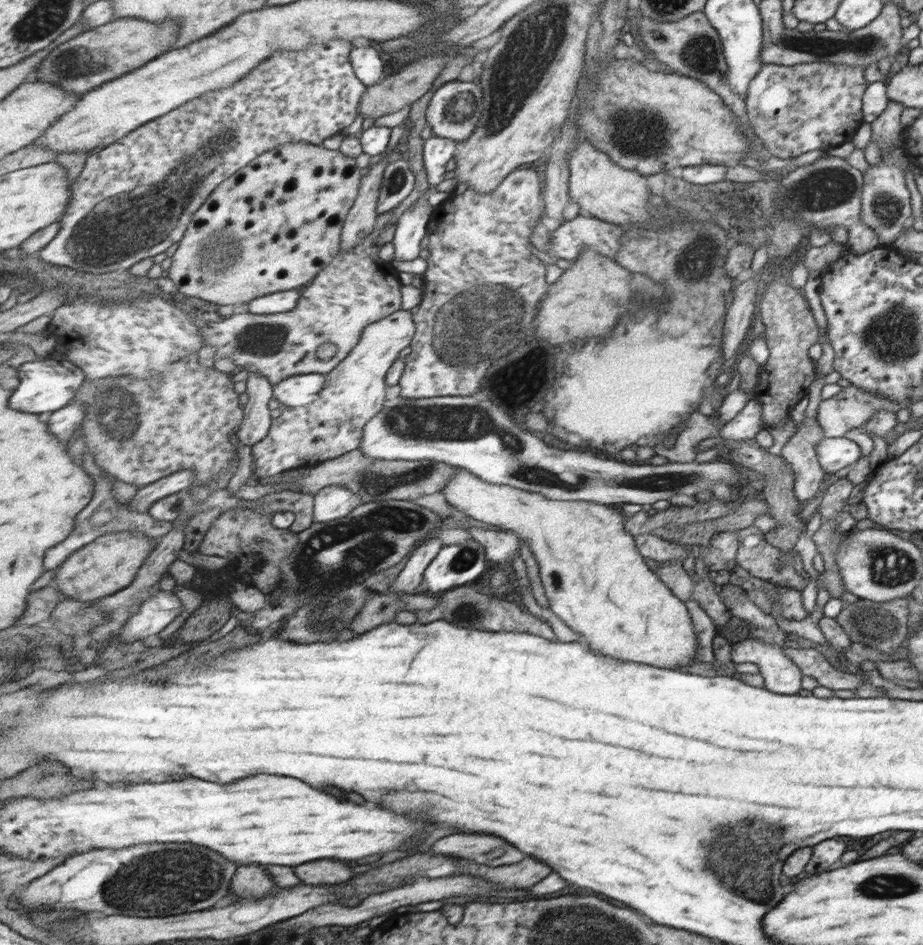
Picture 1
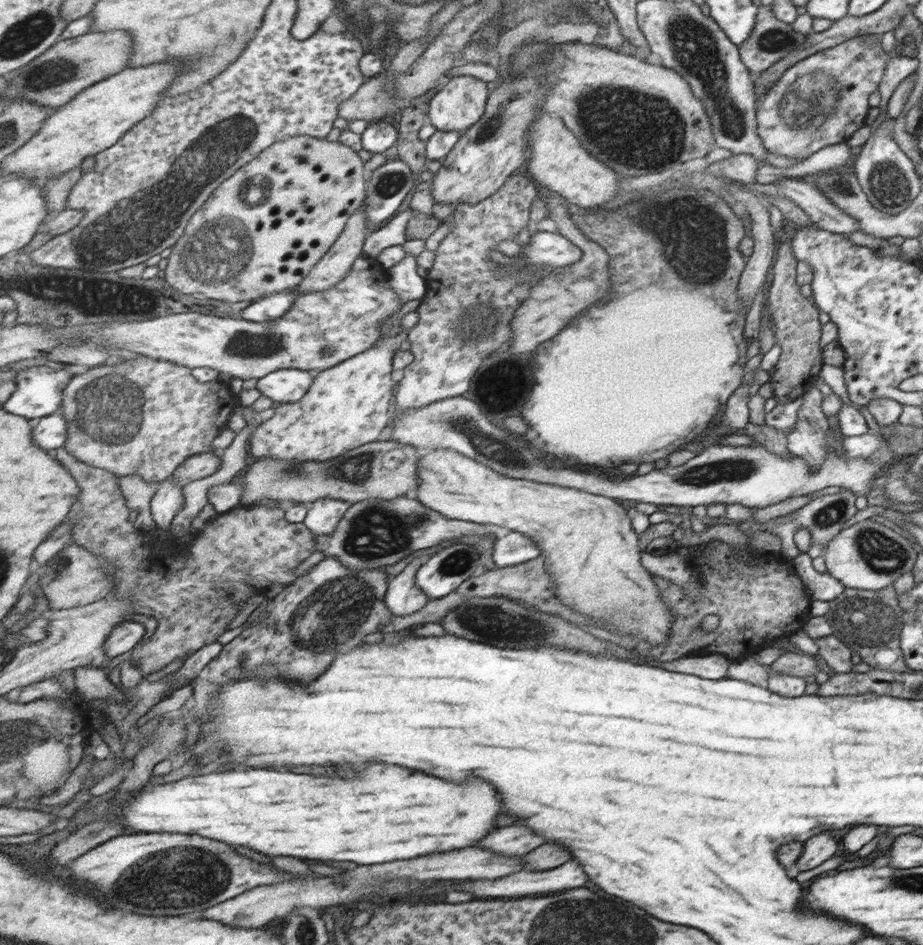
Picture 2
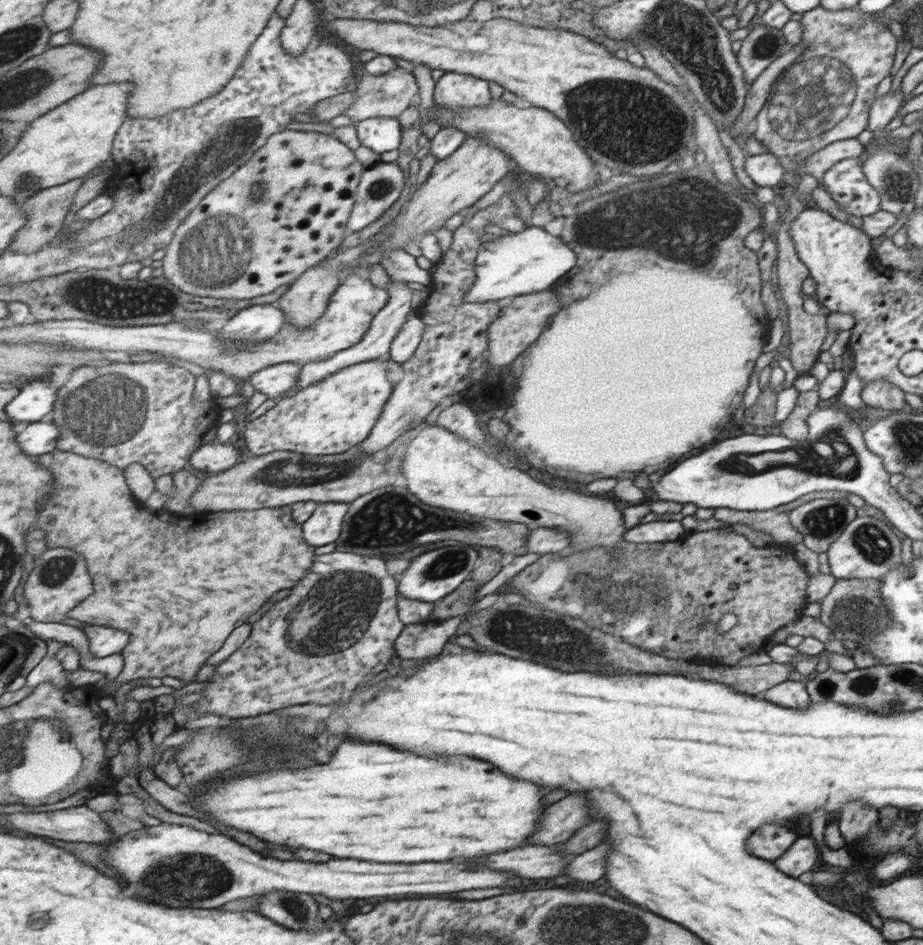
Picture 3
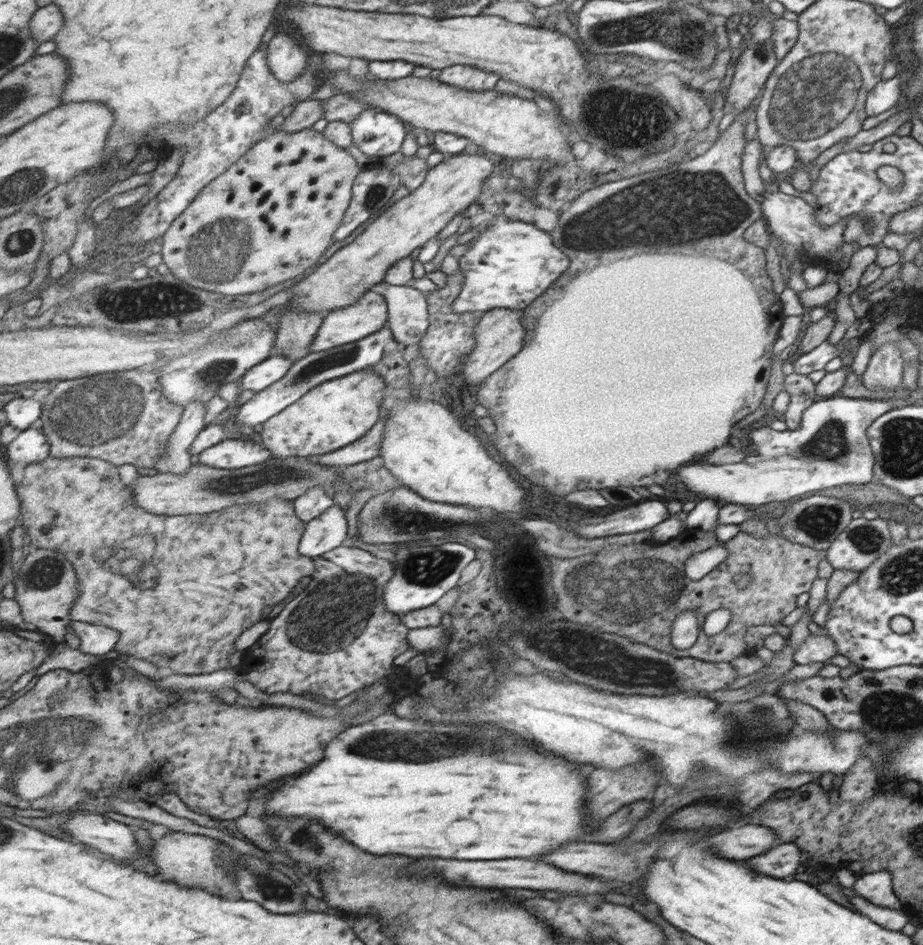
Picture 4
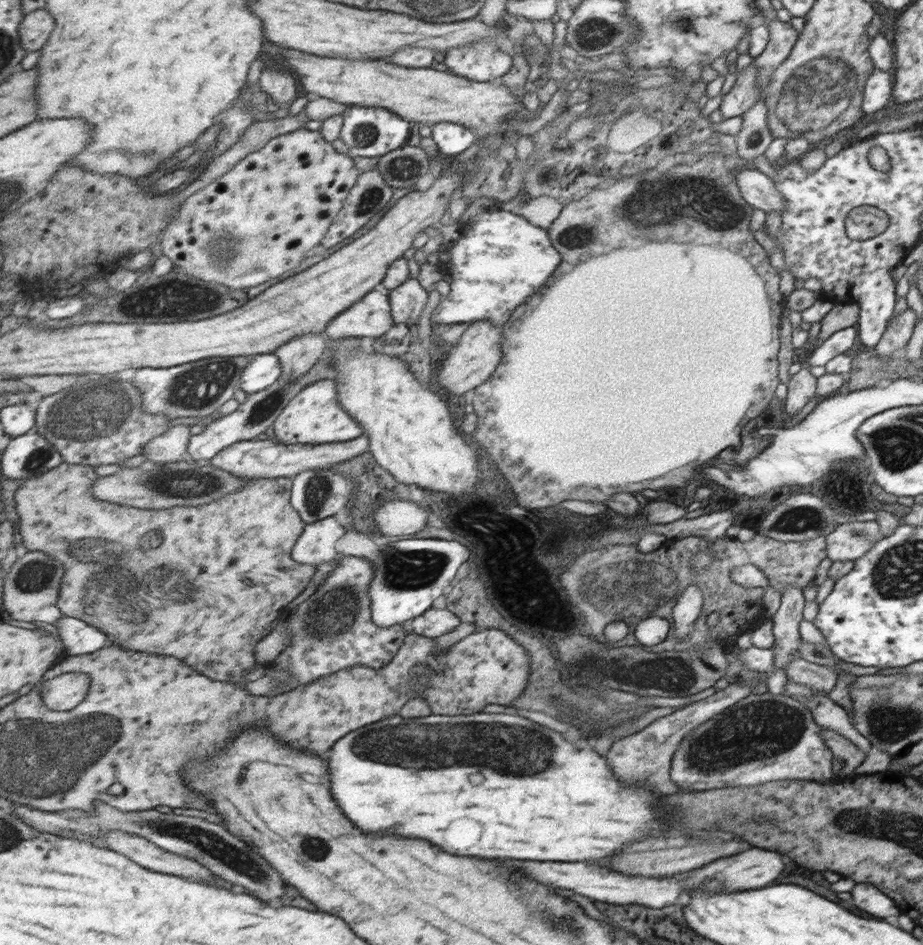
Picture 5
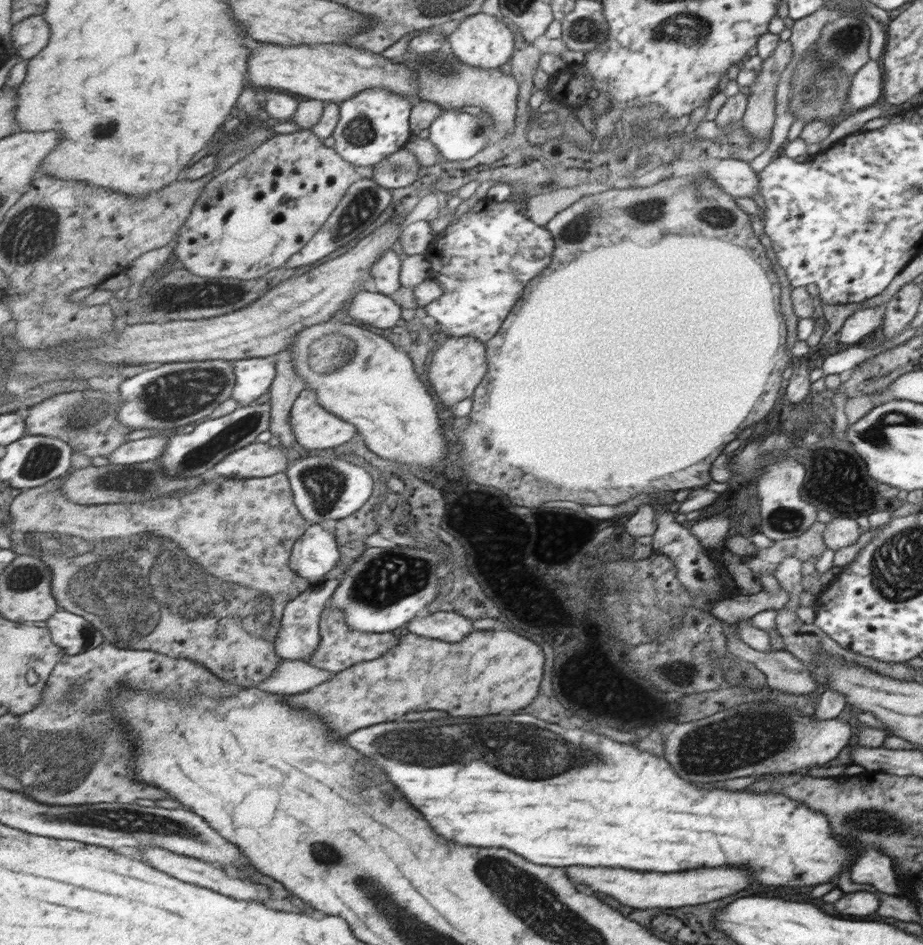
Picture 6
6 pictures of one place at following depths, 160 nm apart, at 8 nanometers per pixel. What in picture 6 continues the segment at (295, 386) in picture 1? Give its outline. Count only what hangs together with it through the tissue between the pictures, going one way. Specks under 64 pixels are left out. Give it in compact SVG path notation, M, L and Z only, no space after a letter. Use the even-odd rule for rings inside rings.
M265 357L235 363L236 385L232 398L238 406L247 406L267 398L276 377L276 363L271 364Z

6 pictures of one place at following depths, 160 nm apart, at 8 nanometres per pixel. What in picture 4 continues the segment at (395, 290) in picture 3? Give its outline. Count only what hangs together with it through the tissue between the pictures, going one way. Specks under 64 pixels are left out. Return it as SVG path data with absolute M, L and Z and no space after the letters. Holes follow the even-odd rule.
M389 324L377 333L370 334L368 337L357 342L344 344L343 346L336 346L331 350L323 352L311 352L305 358L299 359L295 362L290 371L279 382L273 383L269 388L263 392L255 393L255 395L248 400L243 406L240 406L238 414L236 415L236 428L245 424L245 426L257 426L257 424L264 424L276 414L283 413L285 409L292 406L295 402L313 390L316 386L324 382L347 376L348 374L356 373L357 371L369 370L374 364L380 362L385 352L387 342L394 336L394 332L390 329Z

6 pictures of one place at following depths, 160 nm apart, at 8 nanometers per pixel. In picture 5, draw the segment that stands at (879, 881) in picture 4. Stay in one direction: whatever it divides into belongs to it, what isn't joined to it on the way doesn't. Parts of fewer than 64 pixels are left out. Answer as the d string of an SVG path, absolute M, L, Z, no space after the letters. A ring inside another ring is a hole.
M855 884L851 888L851 900L859 910L865 910L873 916L891 920L902 912L885 893L871 884Z

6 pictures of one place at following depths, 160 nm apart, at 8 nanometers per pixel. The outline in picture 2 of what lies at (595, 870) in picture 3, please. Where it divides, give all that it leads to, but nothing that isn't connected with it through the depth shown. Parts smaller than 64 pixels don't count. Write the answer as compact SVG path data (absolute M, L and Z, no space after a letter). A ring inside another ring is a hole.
M565 862L557 868L545 870L545 872L513 872L509 876L503 878L495 878L495 880L465 880L465 882L457 882L457 890L459 892L471 892L473 896L481 896L481 898L499 898L499 896L533 896L533 894L551 894L555 892L565 891L572 888L579 888L587 882L587 876L583 874L583 870L579 868L577 862Z

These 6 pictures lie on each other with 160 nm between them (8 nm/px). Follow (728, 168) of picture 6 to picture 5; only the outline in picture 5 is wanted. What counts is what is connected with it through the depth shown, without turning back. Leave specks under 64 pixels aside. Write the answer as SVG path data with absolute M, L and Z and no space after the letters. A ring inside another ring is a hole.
M747 166L735 170L735 176L737 190L747 205L764 213L775 211L781 214L785 207L785 200L765 174Z

